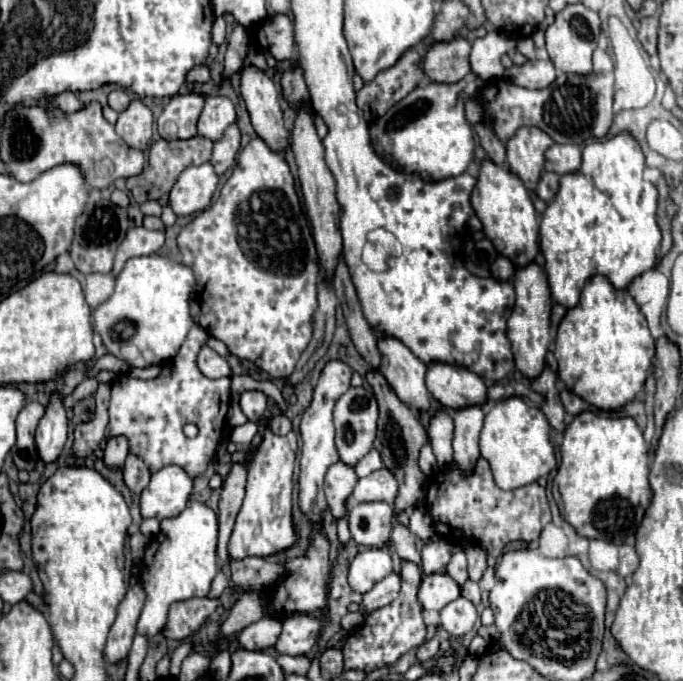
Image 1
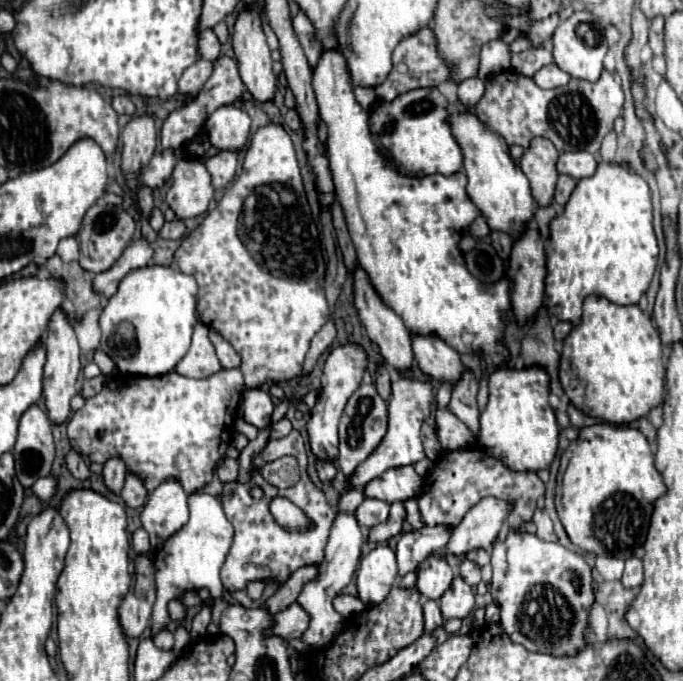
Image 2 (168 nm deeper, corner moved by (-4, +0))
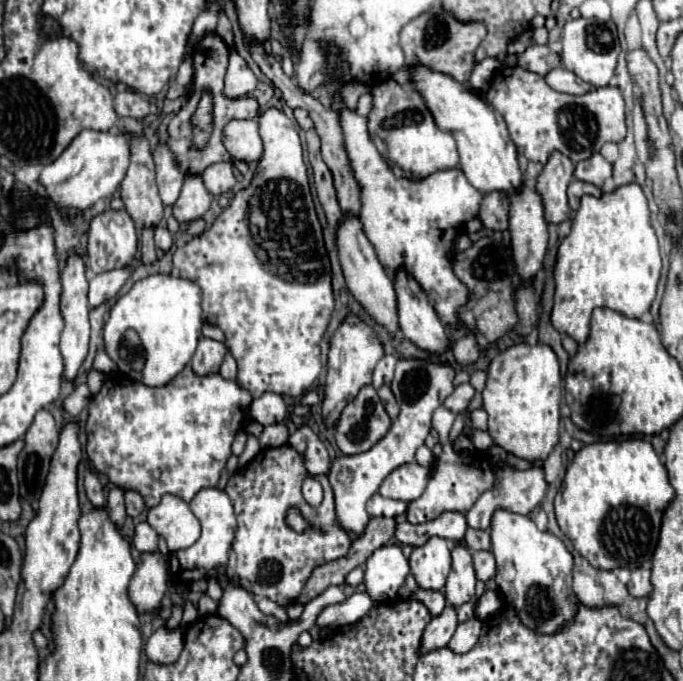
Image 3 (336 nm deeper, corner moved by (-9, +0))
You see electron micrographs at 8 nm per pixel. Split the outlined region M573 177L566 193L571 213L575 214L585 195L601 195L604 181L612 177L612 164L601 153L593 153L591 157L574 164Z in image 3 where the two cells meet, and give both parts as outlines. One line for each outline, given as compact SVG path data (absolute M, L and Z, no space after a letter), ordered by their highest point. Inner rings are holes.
M593 153L591 157L574 164L573 177L601 188L604 181L612 177L612 164L601 153Z
M573 178L573 180L571 180L569 183L566 192L568 195L568 204L571 213L575 214L575 212L580 207L580 200L585 195L589 194L594 196L600 196L601 192L601 188L597 187L596 185L592 185L592 183L587 183L585 181L580 181Z

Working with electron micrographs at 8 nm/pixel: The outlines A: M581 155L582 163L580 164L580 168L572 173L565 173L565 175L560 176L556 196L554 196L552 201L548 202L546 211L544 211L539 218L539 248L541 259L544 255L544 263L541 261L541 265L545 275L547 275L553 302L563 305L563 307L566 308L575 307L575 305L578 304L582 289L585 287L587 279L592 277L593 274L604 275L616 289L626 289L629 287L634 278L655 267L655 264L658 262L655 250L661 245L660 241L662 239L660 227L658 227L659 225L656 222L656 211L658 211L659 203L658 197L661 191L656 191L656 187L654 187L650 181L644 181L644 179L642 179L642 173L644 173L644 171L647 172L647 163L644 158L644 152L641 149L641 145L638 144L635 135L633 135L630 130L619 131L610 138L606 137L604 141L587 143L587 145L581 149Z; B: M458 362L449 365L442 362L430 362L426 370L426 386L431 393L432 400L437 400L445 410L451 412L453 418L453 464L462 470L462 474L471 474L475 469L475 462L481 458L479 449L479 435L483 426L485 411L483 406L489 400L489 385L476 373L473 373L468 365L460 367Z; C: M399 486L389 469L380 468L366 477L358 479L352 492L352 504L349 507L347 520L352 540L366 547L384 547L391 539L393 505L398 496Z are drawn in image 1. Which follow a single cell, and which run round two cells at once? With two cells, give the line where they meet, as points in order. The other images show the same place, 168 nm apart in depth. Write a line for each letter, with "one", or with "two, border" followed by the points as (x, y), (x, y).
A: one
B: two, border (482, 406), (467, 405), (451, 412)
C: two, border (352, 503), (385, 501), (392, 506)

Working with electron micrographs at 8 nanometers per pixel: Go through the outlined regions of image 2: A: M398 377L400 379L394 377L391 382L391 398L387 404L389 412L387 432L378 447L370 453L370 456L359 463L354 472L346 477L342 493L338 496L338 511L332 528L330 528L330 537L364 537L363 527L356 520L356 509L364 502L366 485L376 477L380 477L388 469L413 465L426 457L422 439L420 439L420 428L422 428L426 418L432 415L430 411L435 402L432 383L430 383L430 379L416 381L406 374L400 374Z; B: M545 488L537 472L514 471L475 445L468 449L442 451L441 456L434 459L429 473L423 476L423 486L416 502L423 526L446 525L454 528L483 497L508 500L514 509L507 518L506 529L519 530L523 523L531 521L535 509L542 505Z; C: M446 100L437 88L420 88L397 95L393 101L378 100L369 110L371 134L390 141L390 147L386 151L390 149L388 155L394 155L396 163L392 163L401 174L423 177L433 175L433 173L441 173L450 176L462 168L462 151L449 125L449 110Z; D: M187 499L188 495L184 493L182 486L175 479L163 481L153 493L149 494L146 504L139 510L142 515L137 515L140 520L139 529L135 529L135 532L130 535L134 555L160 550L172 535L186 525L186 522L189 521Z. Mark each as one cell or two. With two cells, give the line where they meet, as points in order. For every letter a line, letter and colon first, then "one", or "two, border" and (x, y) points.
A: one
B: one
C: one
D: two, border (140, 524), (148, 535), (152, 550)

